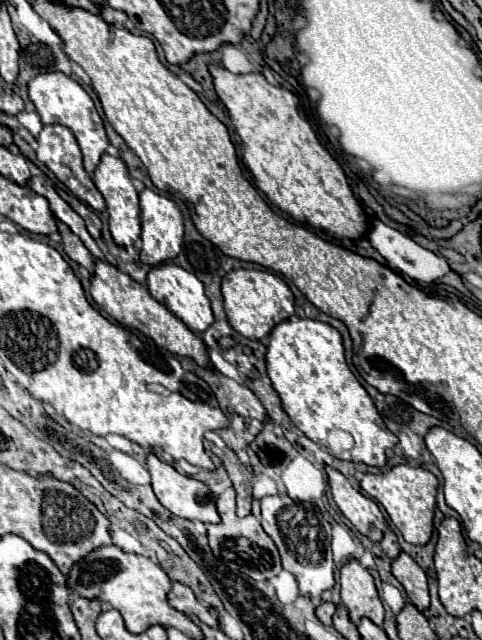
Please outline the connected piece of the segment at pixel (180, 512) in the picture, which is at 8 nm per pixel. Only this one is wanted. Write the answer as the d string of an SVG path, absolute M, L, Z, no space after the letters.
M153 453L147 455L147 469L151 473L151 487L157 495L157 499L161 501L161 505L167 511L171 511L177 517L197 519L197 521L203 521L203 523L219 523L221 521L219 515L217 515L217 509L215 509L215 497L205 483L177 473L169 463L159 461Z

